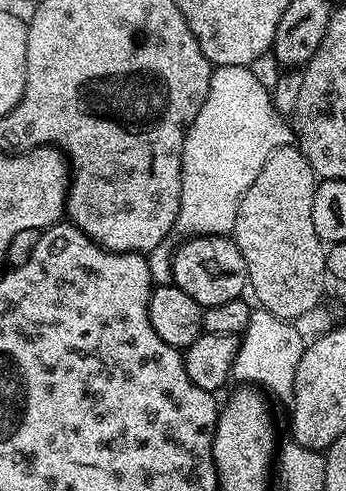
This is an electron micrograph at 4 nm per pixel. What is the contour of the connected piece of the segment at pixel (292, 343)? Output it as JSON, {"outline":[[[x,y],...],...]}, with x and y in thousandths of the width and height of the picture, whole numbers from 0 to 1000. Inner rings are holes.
{"outline":[[[725,633],[723,654],[694,686],[688,719],[676,731],[673,772],[688,772],[688,778],[731,778],[783,809],[806,807],[809,813],[835,817],[850,802],[855,749],[867,745],[879,707],[879,690],[850,668],[858,666],[841,654],[812,652],[783,635]]]}

